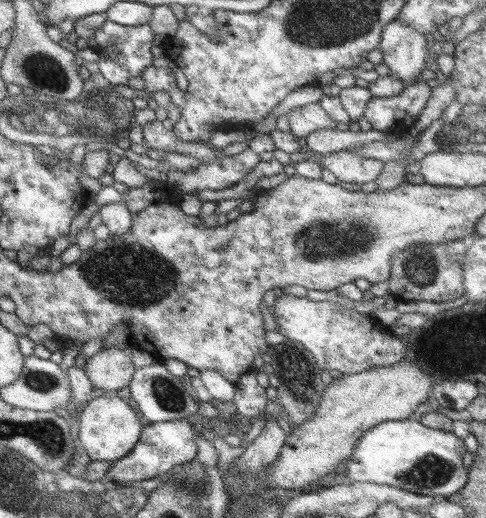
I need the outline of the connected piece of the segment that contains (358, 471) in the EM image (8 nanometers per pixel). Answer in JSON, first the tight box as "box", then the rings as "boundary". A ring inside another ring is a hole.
{"box":[346,419,468,498],"boundary":[[[418,419],[380,422],[367,430],[356,442],[356,448],[346,462],[346,483],[366,482],[400,488],[419,496],[447,498],[450,494],[458,493],[466,485],[468,470],[463,464],[466,452],[465,444],[453,432],[428,428]]]}

